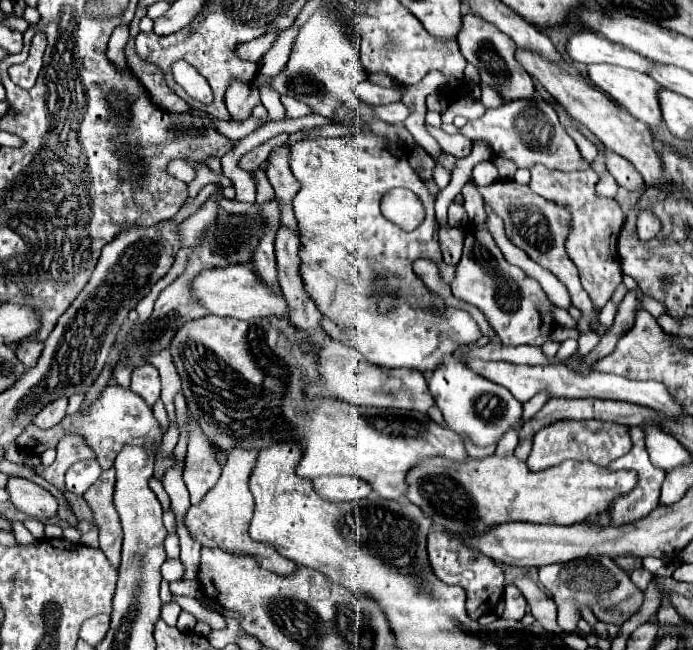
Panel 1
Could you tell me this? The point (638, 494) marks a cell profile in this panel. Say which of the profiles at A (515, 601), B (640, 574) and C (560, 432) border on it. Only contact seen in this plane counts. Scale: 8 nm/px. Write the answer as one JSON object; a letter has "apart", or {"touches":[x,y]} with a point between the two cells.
{"A":"apart","B":"apart","C":{"touches":[627,452]}}

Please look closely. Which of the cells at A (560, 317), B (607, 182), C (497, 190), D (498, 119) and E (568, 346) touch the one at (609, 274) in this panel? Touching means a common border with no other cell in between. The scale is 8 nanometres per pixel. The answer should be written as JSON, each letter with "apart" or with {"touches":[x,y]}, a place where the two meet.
{"A":"apart","B":{"touches":[601,194]},"C":{"touches":[565,246]},"D":{"touches":[558,170]},"E":"apart"}

